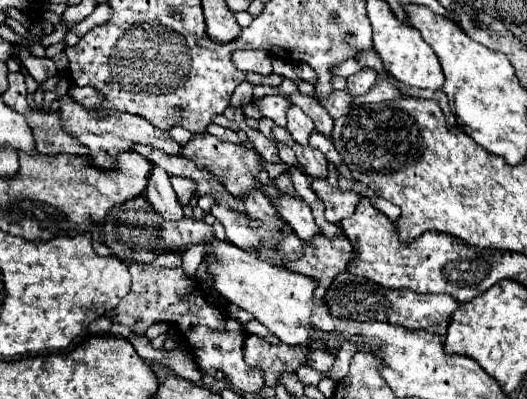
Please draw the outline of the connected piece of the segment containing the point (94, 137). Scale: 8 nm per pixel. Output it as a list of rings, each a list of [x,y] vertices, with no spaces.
[[[64,95],[60,99],[56,99],[58,105],[58,115],[60,115],[60,123],[62,129],[72,135],[74,139],[80,141],[80,145],[88,147],[88,159],[92,161],[92,165],[100,165],[100,169],[114,169],[114,155],[118,155],[120,151],[130,151],[134,147],[134,143],[144,143],[144,145],[152,145],[154,149],[162,149],[170,155],[178,155],[180,153],[180,145],[176,141],[172,141],[166,131],[160,131],[158,127],[154,127],[150,121],[138,117],[138,115],[130,115],[124,111],[94,111],[94,109],[86,109],[84,105],[76,103],[70,95]]]

